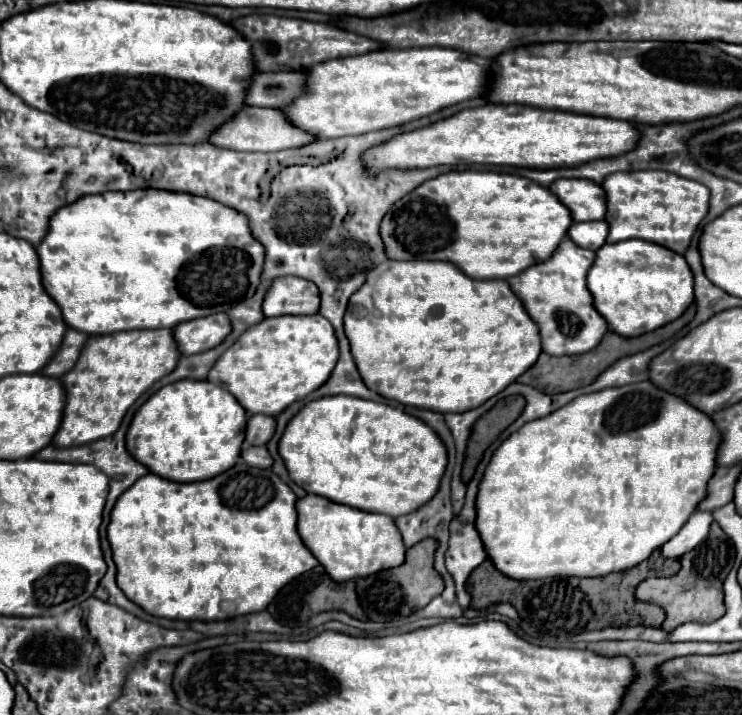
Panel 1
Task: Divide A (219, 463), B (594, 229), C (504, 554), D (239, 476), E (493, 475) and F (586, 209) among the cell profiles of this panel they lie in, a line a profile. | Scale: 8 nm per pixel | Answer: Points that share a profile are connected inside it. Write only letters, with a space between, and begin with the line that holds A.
A
B
C E
D
F

